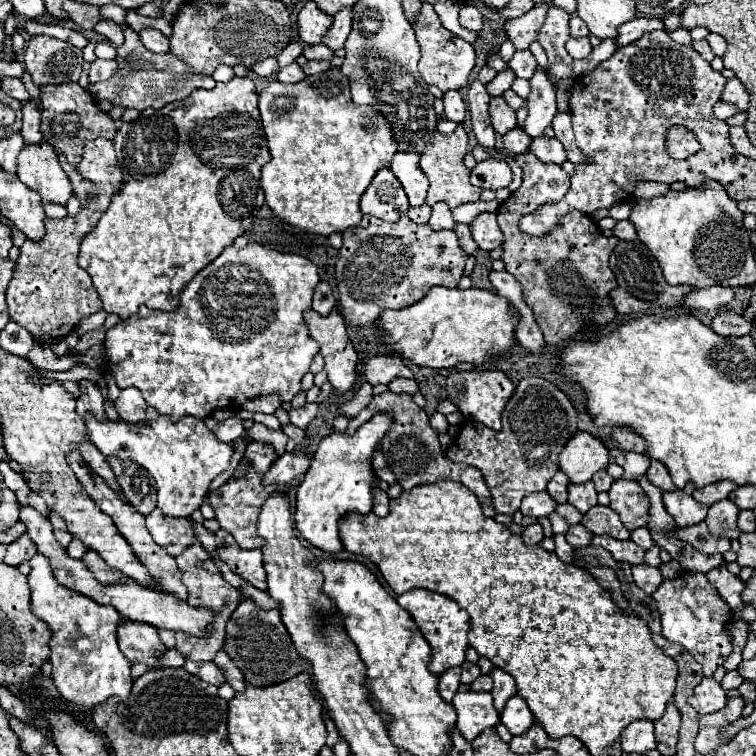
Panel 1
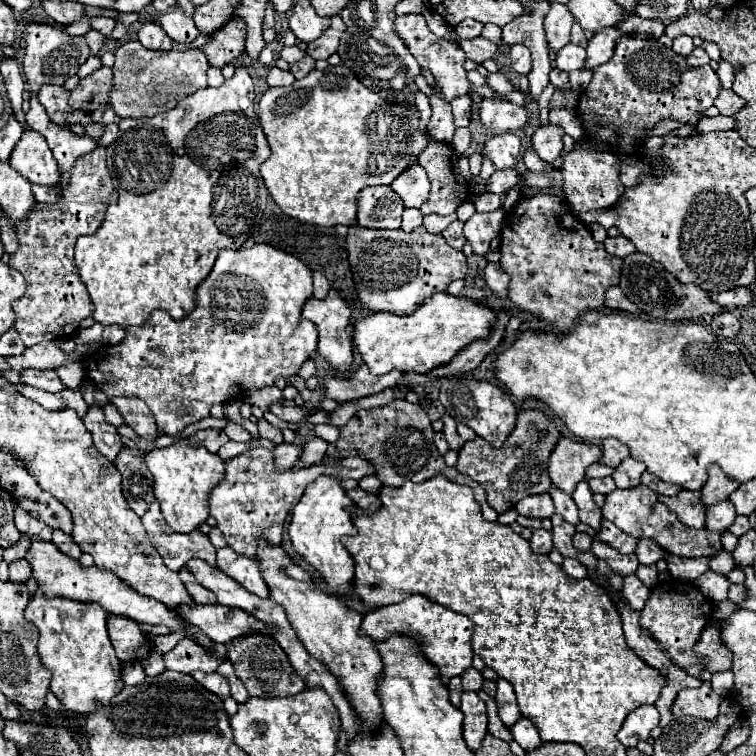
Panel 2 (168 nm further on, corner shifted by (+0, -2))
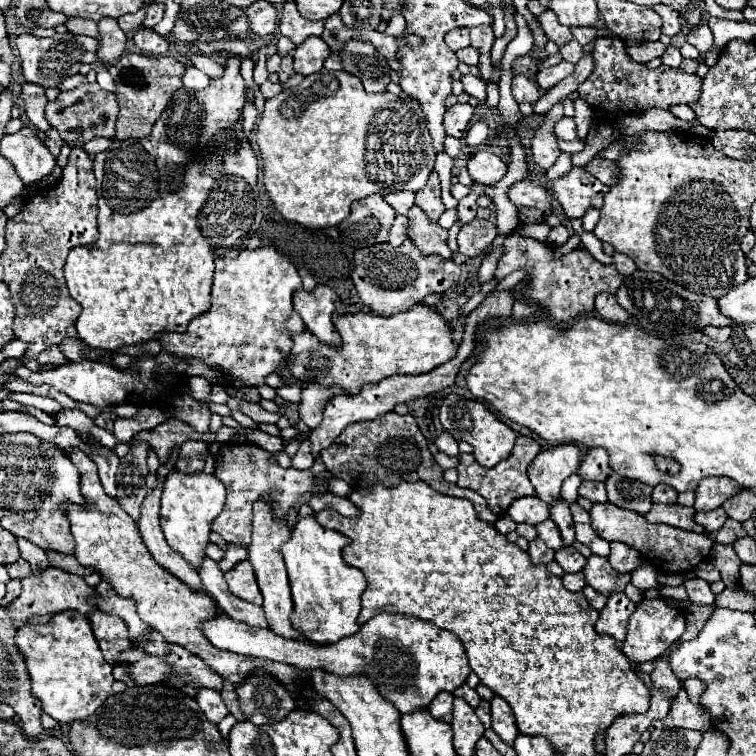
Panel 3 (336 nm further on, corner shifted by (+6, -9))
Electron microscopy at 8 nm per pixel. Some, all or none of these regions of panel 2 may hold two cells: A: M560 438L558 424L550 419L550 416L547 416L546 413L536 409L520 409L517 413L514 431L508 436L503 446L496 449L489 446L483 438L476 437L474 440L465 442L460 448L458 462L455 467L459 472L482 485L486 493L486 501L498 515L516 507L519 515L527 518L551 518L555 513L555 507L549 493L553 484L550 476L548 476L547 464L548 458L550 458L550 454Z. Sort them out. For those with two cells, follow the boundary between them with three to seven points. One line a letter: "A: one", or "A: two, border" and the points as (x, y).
A: two, border (548, 492), (540, 492), (523, 497), (515, 504), (516, 506)

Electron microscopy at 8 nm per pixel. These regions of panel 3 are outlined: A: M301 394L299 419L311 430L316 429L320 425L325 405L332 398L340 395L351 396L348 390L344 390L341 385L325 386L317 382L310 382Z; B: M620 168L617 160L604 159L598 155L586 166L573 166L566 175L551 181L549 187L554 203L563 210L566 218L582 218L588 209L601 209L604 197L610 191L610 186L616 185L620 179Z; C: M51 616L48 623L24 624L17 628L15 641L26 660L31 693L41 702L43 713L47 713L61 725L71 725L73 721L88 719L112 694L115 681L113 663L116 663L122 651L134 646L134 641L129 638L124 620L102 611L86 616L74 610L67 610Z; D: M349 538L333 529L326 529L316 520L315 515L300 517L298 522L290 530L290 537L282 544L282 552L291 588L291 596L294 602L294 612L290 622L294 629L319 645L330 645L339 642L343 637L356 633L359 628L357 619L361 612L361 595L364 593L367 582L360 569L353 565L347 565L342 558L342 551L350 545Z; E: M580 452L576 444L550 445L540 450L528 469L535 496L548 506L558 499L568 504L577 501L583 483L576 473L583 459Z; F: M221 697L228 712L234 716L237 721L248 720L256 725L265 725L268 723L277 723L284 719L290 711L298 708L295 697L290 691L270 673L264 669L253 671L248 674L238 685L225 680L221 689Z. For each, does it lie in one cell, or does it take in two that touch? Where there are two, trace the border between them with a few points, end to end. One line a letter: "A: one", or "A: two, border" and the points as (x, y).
A: one
B: two, border (585, 166), (593, 176), (609, 186)
C: two, border (87, 616), (103, 658), (112, 664)
D: one
E: two, border (575, 473), (573, 472), (561, 484), (560, 498)
F: two, border (235, 686), (236, 700), (246, 719)

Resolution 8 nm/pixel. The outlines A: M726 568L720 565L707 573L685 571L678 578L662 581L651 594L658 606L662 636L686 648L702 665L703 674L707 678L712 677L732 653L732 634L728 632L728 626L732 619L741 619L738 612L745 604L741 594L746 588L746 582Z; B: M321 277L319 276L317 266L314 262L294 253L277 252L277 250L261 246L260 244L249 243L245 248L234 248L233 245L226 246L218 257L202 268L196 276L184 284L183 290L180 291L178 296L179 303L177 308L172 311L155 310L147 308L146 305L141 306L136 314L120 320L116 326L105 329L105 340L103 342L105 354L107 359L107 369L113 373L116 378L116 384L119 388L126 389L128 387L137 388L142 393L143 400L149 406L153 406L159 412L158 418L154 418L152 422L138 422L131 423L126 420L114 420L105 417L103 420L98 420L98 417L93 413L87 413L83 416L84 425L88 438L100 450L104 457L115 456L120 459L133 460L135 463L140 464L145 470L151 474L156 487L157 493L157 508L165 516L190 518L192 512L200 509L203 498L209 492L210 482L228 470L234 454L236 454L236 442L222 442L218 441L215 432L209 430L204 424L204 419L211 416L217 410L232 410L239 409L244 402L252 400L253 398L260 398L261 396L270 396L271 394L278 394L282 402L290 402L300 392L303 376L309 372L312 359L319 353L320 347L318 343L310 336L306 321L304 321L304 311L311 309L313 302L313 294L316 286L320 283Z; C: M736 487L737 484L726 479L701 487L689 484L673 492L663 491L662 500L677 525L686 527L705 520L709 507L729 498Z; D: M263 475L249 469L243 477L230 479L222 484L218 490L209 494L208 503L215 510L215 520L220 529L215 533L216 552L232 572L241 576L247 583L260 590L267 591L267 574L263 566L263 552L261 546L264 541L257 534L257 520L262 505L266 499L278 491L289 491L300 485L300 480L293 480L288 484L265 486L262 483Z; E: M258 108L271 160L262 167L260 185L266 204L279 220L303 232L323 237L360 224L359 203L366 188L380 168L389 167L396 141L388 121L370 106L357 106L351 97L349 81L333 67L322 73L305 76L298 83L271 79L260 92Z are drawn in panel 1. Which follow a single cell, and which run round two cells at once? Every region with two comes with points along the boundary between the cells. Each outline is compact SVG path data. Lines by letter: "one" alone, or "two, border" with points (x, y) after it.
A: two, border (706, 573), (706, 578), (717, 589), (718, 594), (729, 606), (733, 618)
B: two, border (160, 414), (170, 415), (174, 419), (190, 414), (203, 421)
C: two, border (694, 487), (691, 490), (691, 495), (708, 507)
D: two, border (220, 529), (225, 529), (240, 547), (260, 549)
E: one

